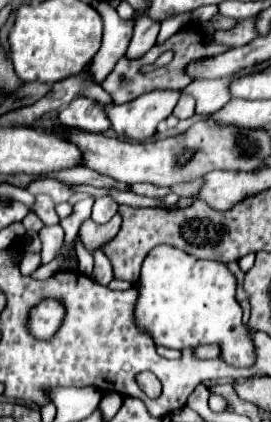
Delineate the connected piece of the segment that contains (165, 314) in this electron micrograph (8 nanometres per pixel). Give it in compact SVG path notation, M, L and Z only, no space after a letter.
M159 245L145 257L141 277L133 287L139 293L135 325L149 333L155 345L169 349L219 345L223 361L231 367L245 369L255 363L255 331L243 323L243 309L235 299L237 279L225 263L195 259L175 247Z

